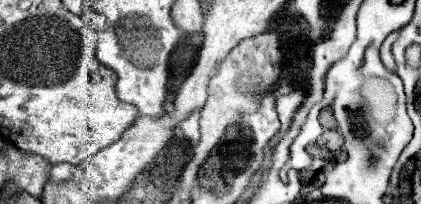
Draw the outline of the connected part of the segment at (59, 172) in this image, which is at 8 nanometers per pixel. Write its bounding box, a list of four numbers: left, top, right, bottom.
[48,164,74,182]

